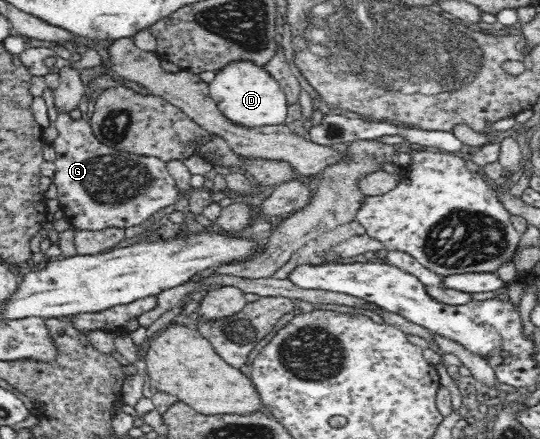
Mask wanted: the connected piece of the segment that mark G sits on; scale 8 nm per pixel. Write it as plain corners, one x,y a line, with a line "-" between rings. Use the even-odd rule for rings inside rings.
65,110
57,111
57,118
52,122
53,127
57,130
57,138
52,143
52,147
56,150
56,160
54,161
56,169
52,171
51,175
53,175
54,182
57,186
58,196
56,199
59,202
60,208
64,211
64,218
70,223
71,227
98,230
117,226
124,229
132,225
139,225
142,221
146,221
147,217
153,215
155,211
159,211
159,209
163,209
163,207
169,207
169,205
175,205
175,203
179,203
179,201
185,197
186,192
183,192
183,190
177,186
177,182
175,182
167,169
166,162
161,161
158,157
135,155
134,153
109,148
97,139
89,123
83,119
74,119
69,112
65,112

